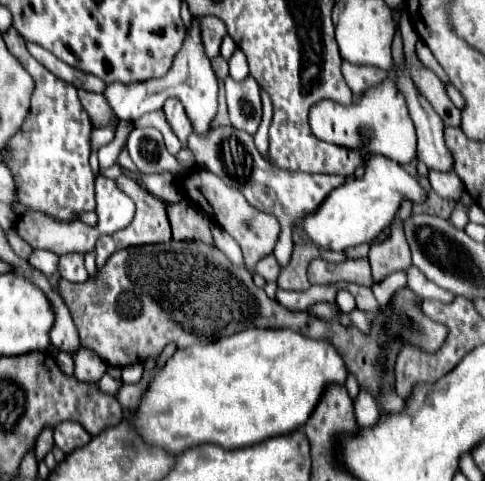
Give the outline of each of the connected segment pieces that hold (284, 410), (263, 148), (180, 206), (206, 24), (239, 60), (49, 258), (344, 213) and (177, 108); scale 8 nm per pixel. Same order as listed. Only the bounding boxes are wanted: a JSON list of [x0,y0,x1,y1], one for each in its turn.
[[132,328,348,454],[254,94,272,158],[164,200,214,244],[200,16,226,60],[230,50,248,80],[28,250,58,276],[294,156,426,252],[162,98,192,142]]

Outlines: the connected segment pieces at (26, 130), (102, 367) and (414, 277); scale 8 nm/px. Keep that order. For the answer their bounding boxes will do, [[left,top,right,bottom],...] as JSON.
[[2,28,96,222],[72,348,106,384],[404,266,454,304]]

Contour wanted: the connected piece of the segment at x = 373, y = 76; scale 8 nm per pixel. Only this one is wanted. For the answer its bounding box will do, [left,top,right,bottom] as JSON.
[342,62,388,96]

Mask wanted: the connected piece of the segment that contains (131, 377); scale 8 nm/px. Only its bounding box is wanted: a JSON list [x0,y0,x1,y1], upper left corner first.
[121,363,144,384]

